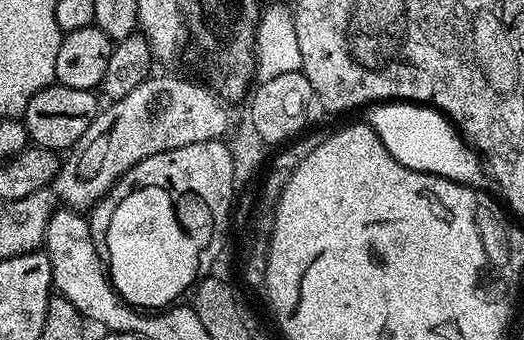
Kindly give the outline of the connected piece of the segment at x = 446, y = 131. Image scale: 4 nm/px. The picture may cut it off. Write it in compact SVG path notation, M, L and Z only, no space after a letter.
M375 102L365 113L365 122L379 135L394 159L398 159L403 166L420 173L450 178L477 191L493 188L491 174L485 170L479 154L439 110L413 102Z

